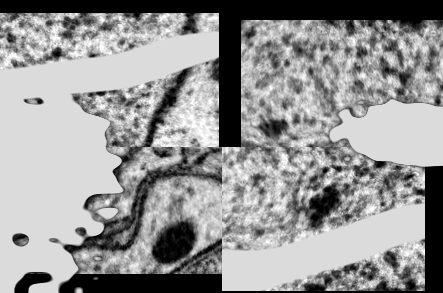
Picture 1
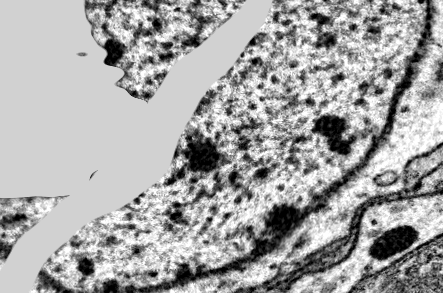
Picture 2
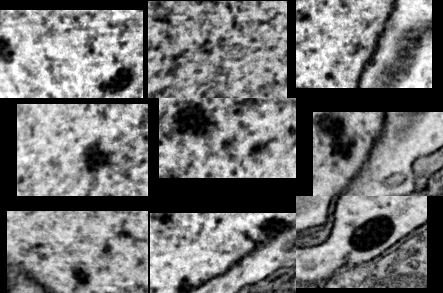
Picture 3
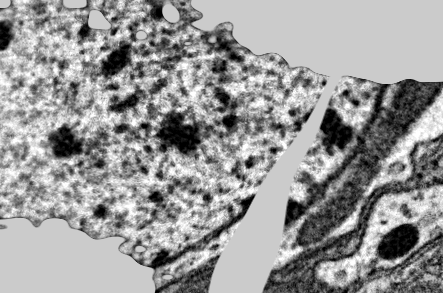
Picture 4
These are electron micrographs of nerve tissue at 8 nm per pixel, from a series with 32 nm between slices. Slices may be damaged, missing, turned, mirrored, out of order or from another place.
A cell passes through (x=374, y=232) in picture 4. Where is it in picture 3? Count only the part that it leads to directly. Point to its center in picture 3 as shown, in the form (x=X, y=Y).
(x=369, y=219)

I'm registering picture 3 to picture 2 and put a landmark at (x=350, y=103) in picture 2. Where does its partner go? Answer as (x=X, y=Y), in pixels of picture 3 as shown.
(x=321, y=77)

